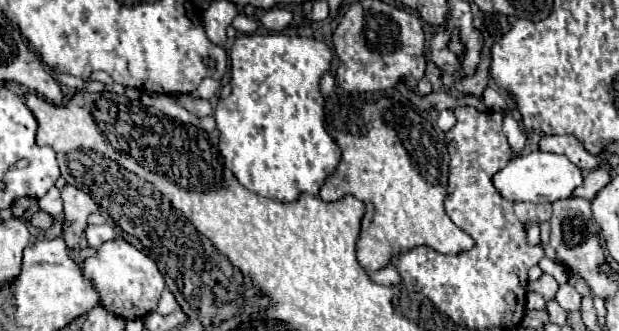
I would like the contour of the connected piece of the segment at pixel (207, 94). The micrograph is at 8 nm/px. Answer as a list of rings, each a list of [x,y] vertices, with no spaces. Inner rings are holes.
[[[205,78],[201,84],[199,84],[199,88],[193,92],[193,96],[195,98],[211,98],[211,96],[215,96],[215,92],[219,90],[219,80],[213,80],[213,78]]]

